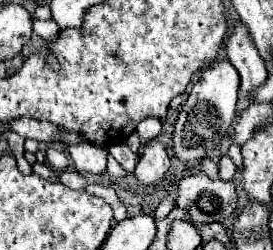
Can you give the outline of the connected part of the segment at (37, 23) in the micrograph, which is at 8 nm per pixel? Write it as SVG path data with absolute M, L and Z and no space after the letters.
M34 19L34 31L44 37L46 41L54 41L60 27L54 23L54 21L40 21L40 19Z

